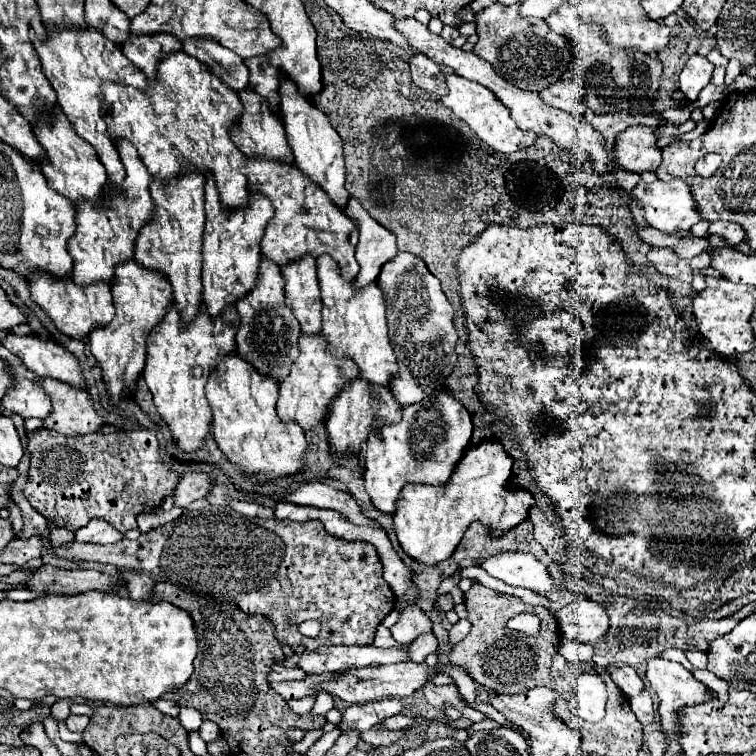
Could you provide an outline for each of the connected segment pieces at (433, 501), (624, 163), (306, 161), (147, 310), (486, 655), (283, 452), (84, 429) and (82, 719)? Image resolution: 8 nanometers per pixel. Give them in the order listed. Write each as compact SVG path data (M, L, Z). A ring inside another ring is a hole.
M483 439L477 445L469 445L465 455L453 469L453 475L445 487L433 487L427 483L409 483L401 491L393 519L395 531L405 553L421 563L435 565L445 561L461 541L471 521L481 521L493 527L493 535L501 535L507 529L519 525L533 505L533 495L527 489L511 487L513 457L503 449L497 439Z
M633 125L621 131L615 137L615 163L621 169L633 171L633 173L643 173L643 171L655 171L661 165L661 149L657 147L657 137L655 131L647 125Z
M281 77L279 85L279 109L283 117L283 125L287 131L287 141L293 149L297 167L309 175L317 185L321 185L335 205L345 207L349 201L347 189L345 189L345 167L343 167L343 145L341 137L329 123L327 115L321 115L321 111L301 95L299 87L289 81L287 77Z
M127 259L117 265L117 279L113 279L111 295L115 305L115 317L109 327L97 327L89 335L89 347L93 357L103 369L103 379L107 383L107 391L113 403L119 401L121 395L129 393L137 377L145 367L145 339L149 331L163 319L165 309L173 301L173 287L169 279L161 275L161 271L149 271L135 263L135 259Z
M479 581L471 585L471 589L465 593L465 607L467 607L467 619L471 621L469 635L453 647L449 653L449 661L453 665L461 665L469 671L469 675L485 685L487 689L493 689L497 693L525 693L533 687L551 687L551 679L557 680L563 691L571 692L573 686L583 673L596 673L605 681L603 676L609 677L604 668L599 667L593 661L578 661L567 664L561 676L551 676L551 657L557 653L561 635L557 629L555 617L545 607L529 607L519 597L503 595L493 589L483 587ZM521 611L531 611L541 619L541 631L537 637L523 637L523 635L511 635L505 629L507 619ZM543 675L543 679L541 679Z
M231 351L229 355L221 355L219 363L211 369L205 387L213 411L213 437L219 449L233 463L241 465L243 471L257 475L259 481L305 469L305 435L297 423L281 423L275 411L279 387L271 377L257 375L257 369L253 369L249 361L245 361L237 351Z
M41 379L41 387L51 395L53 409L43 421L47 429L63 435L99 433L105 425L99 411L95 411L91 395L85 389L69 387L57 379Z
M69 715L65 721L67 729L73 733L83 733L85 727L89 725L89 717L87 715Z

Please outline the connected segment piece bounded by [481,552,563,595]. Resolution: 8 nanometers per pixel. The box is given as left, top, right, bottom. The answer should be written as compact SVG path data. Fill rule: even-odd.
M513 552L493 555L481 563L481 567L495 579L501 579L507 585L531 589L537 595L563 591L563 585L557 585L545 565L530 553Z

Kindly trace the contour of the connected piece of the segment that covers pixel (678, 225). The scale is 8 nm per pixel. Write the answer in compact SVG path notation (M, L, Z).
M659 179L653 183L639 181L633 195L643 205L647 223L659 231L689 231L701 221L697 203L693 203L689 185L683 179L671 179L667 183Z

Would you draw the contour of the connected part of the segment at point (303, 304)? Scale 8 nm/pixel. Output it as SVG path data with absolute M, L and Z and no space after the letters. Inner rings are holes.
M307 255L305 259L297 259L297 263L289 263L289 267L281 267L285 277L285 303L297 317L303 333L319 333L321 331L321 291L315 273L315 259Z

